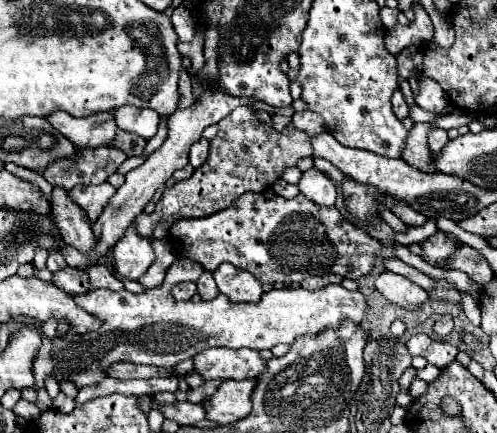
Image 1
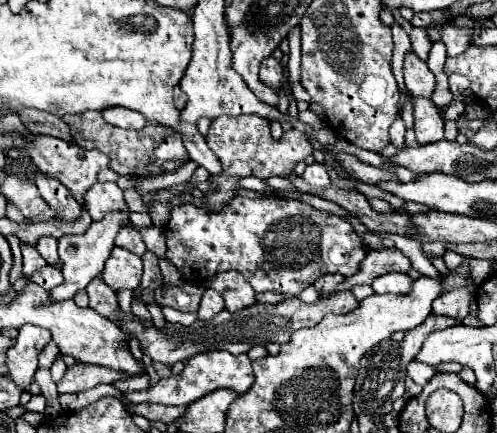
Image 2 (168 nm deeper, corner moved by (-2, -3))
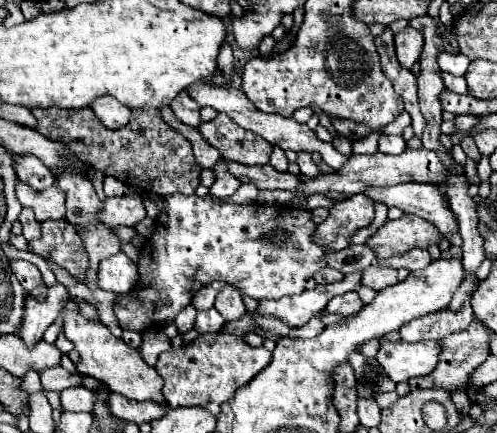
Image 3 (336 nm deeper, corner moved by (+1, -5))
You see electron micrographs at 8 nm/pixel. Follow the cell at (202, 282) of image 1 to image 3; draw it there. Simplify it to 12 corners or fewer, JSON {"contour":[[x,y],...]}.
{"contour":[[215,307],[197,313],[197,333],[217,333],[225,319]]}

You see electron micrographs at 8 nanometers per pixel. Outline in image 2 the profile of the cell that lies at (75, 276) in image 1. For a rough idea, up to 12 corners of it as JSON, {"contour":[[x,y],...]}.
{"contour":[[52,265],[34,271],[30,281],[52,289],[62,283],[62,271]]}

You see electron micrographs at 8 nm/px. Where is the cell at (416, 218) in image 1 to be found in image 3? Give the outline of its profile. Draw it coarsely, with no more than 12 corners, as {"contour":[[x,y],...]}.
{"contour":[[367,195],[335,203],[317,239],[341,251],[369,225],[375,205]]}

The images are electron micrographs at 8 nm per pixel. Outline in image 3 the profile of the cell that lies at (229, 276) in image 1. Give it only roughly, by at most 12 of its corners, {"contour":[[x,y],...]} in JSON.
{"contour":[[235,285],[219,291],[215,309],[225,321],[247,313]]}

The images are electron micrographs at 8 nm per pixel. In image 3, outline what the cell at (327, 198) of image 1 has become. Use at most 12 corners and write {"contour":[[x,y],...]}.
{"contour":[[299,153],[303,177],[317,177],[321,171],[309,153]]}

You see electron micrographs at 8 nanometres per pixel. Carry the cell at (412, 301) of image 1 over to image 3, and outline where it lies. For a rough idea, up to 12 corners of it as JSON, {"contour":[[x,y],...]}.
{"contour":[[367,267],[361,284],[376,291],[397,283],[395,269]]}

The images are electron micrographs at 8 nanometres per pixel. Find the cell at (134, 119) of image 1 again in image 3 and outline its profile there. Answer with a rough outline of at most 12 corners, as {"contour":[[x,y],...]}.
{"contour":[[113,97],[93,101],[95,115],[107,129],[129,123],[131,109]]}

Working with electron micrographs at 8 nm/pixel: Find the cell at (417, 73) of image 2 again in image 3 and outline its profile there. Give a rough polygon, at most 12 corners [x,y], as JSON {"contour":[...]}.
{"contour":[[407,27],[395,33],[397,59],[413,69],[423,37]]}

